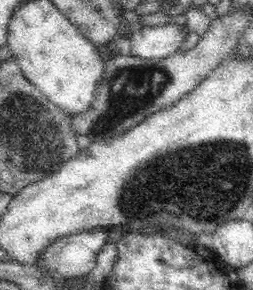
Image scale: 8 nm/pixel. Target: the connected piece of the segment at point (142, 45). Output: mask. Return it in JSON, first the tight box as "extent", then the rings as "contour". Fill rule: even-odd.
{"extent":[129,24,183,60],"contour":[[[165,24],[133,29],[129,36],[131,55],[142,60],[158,60],[176,53],[183,41],[180,36],[183,27],[178,24]]]}

